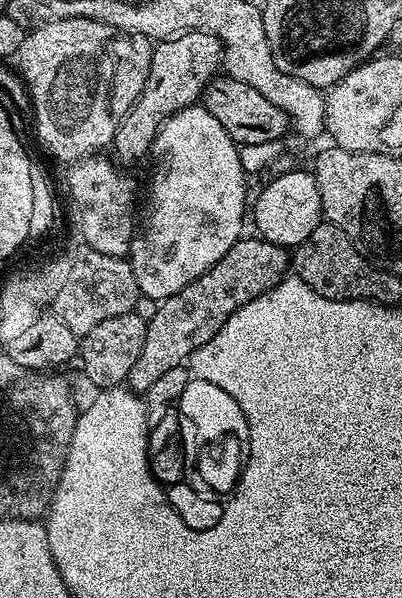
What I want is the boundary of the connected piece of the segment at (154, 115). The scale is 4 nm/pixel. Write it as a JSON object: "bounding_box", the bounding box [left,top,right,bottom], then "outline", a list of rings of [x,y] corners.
{"bounding_box":[112,30,224,163],"outline":[[[187,30],[173,38],[163,38],[154,46],[148,80],[132,108],[124,116],[112,143],[112,154],[119,163],[147,157],[158,130],[177,110],[195,105],[224,62],[222,41],[208,30]]]}

